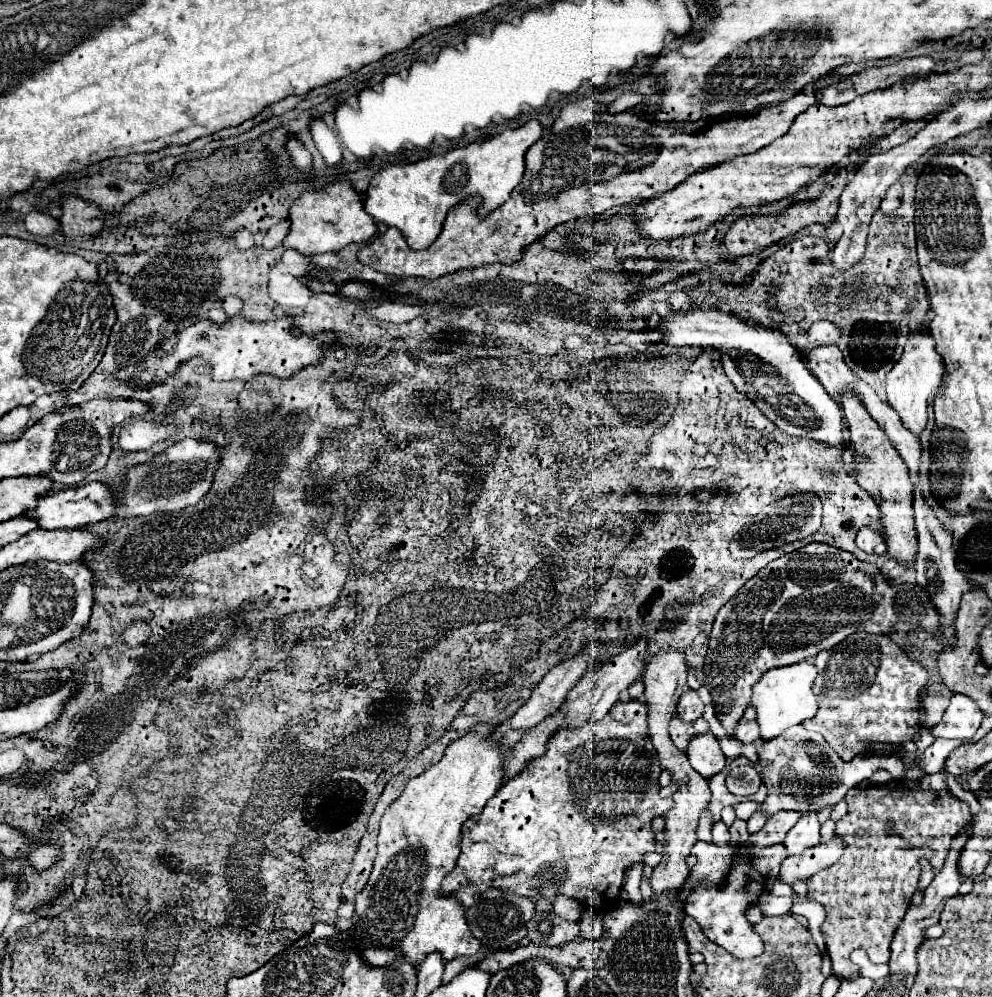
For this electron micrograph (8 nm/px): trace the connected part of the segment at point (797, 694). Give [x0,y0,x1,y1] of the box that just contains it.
[751,661,817,739]

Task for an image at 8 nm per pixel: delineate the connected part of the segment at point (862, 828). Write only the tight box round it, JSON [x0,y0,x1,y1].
[807,775,971,979]

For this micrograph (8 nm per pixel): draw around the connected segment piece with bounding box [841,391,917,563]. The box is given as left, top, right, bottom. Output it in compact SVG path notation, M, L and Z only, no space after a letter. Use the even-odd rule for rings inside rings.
M855 391L841 393L841 407L851 431L853 449L857 451L857 455L853 455L853 469L857 473L857 483L875 499L879 499L879 505L881 505L887 553L895 559L911 563L917 553L917 533L915 533L915 521L913 521L913 509L911 509L913 485L909 481L909 469L899 457L893 443L889 441L889 437L885 435L885 431L881 431L877 421L869 415L869 411L865 409L865 405L861 403Z

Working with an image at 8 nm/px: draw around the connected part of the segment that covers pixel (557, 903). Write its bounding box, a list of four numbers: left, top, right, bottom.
[553,895,581,921]

